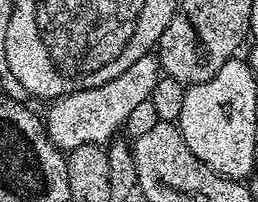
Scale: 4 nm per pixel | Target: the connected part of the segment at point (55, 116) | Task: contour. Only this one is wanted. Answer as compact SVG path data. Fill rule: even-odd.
M148 55L137 59L133 67L121 71L117 79L101 83L101 87L89 87L73 91L64 97L54 98L45 112L45 126L51 142L61 150L70 151L82 145L103 145L116 136L115 133L142 105L151 100L151 92L161 76L158 56Z

